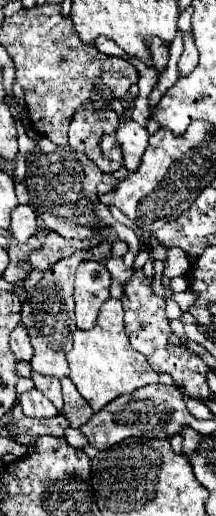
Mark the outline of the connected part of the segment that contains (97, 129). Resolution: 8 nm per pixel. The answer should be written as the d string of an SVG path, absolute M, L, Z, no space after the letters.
M81 105L73 113L69 125L69 145L85 153L103 173L113 173L123 165L119 147L115 145L115 131L119 125L119 115L109 109L93 109Z

